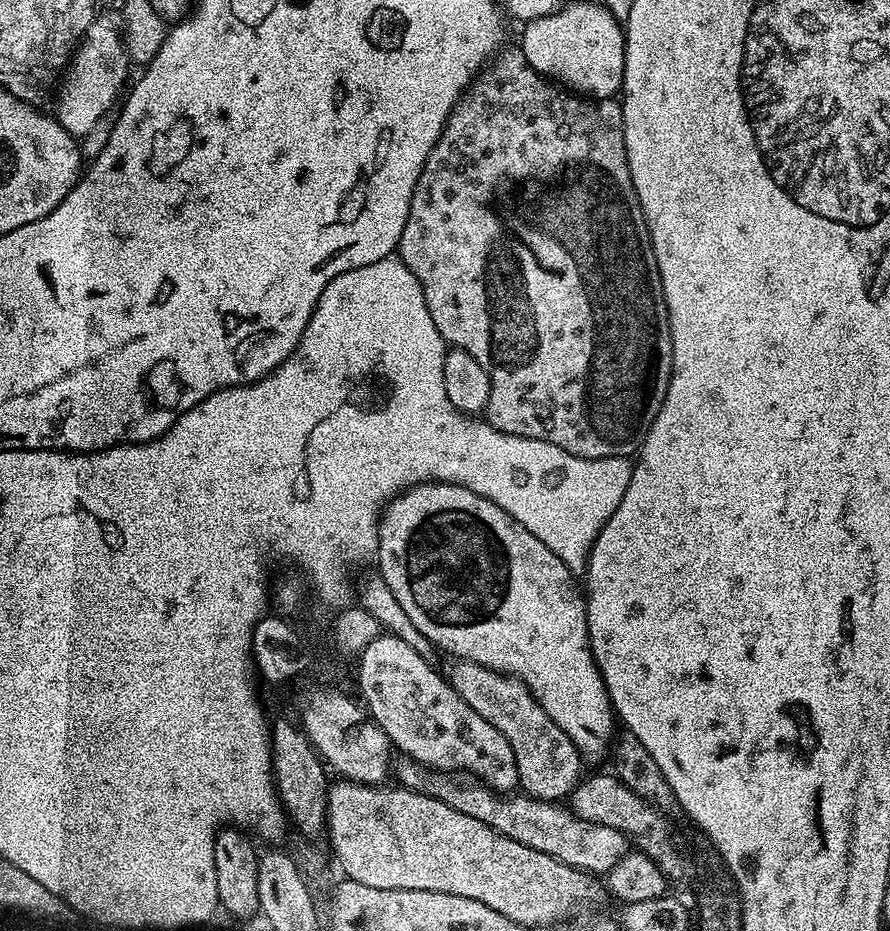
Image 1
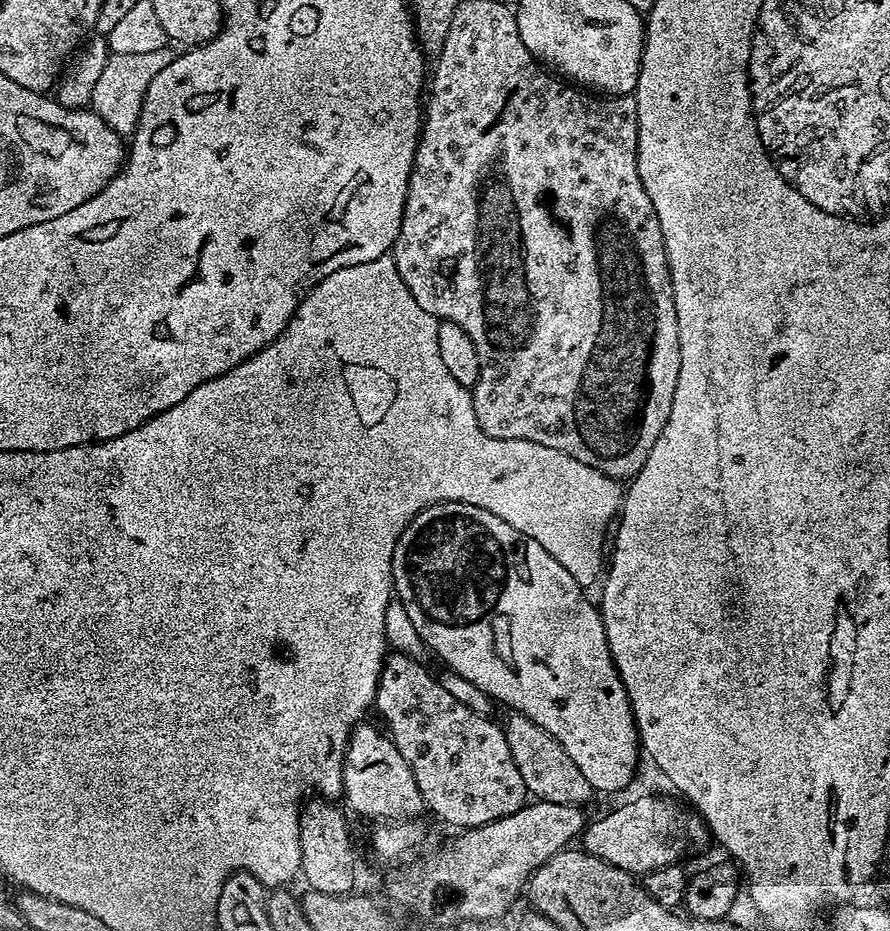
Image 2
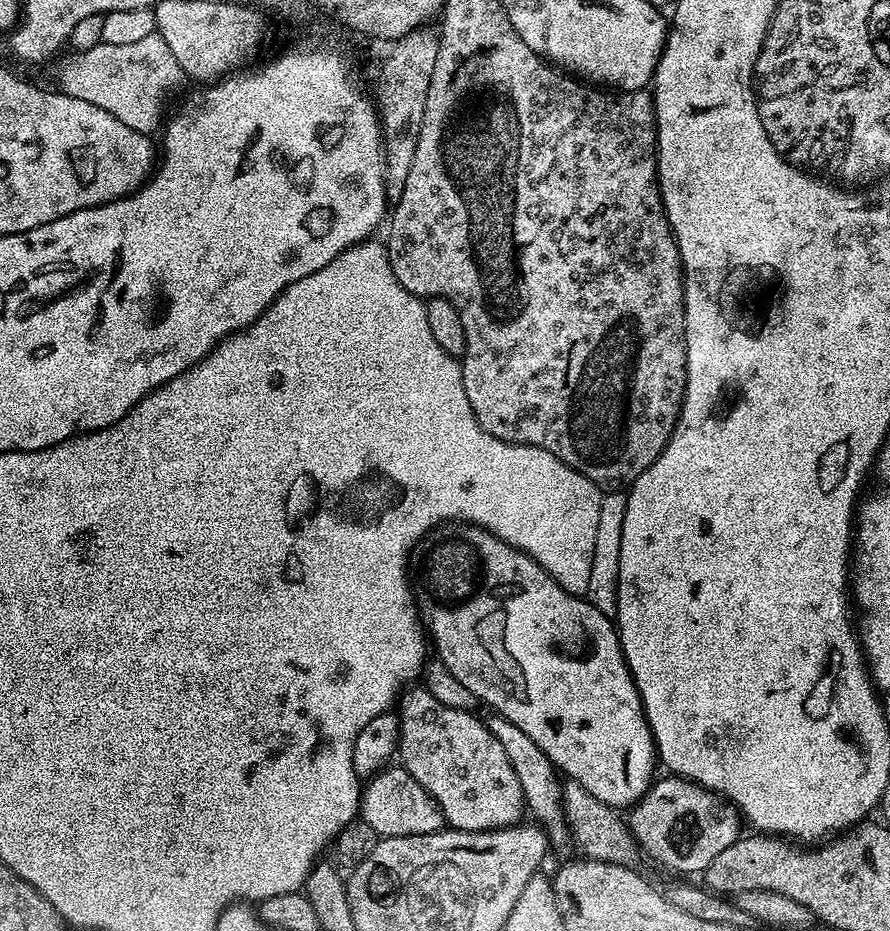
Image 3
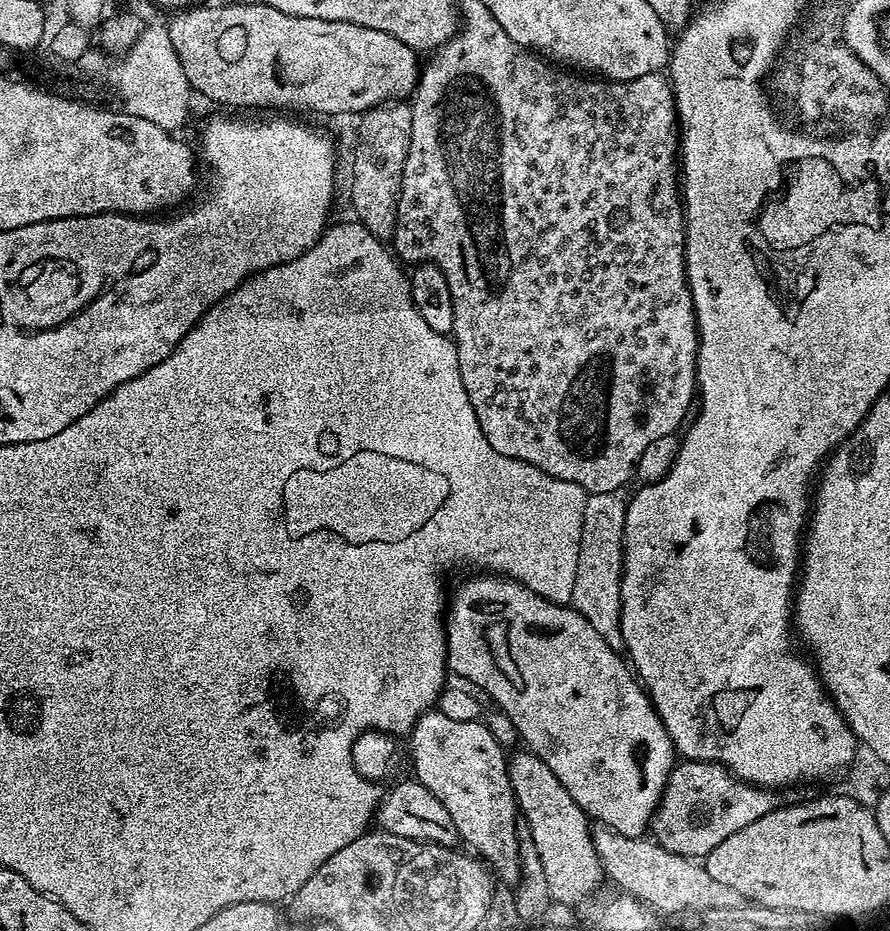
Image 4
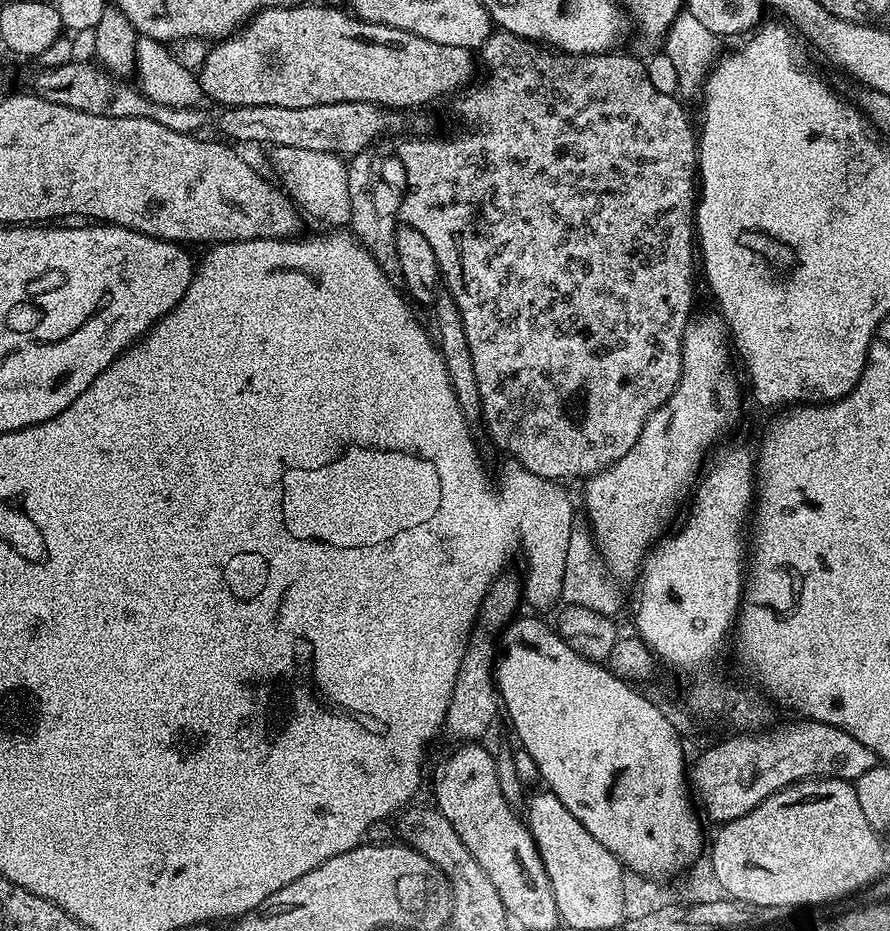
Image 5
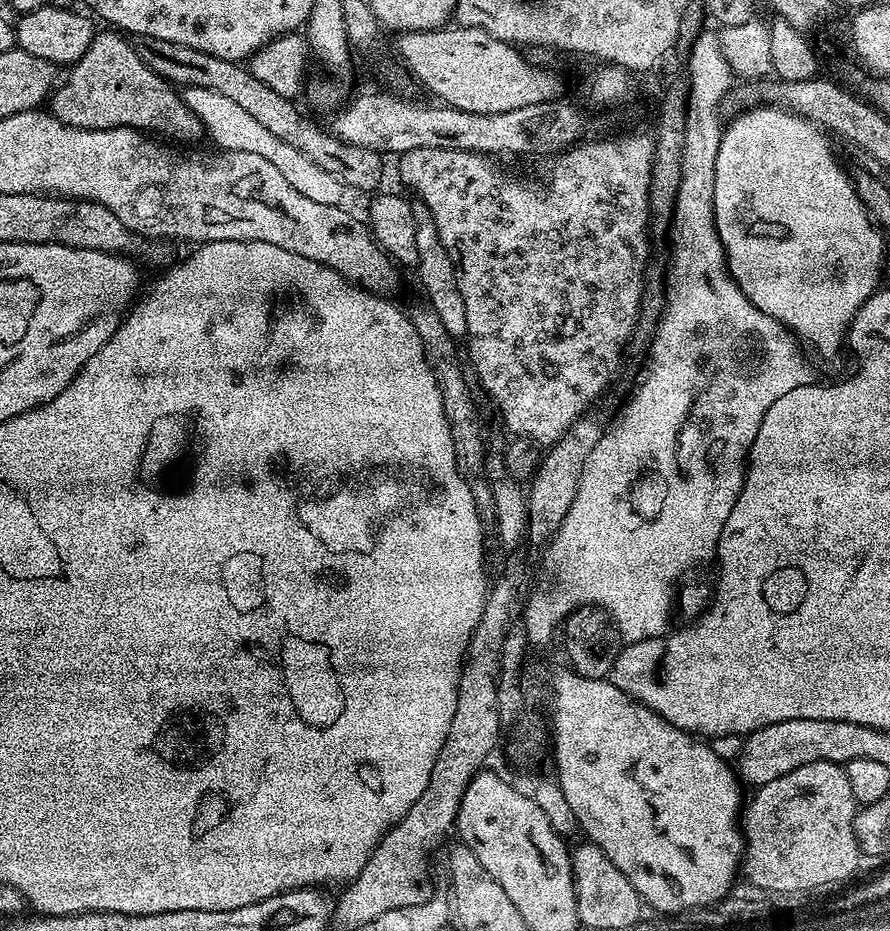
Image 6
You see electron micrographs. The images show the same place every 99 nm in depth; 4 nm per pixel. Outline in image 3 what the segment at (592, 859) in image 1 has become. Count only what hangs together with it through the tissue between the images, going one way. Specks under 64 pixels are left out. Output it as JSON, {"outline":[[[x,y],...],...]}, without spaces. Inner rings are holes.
{"outline":[[[664,774],[661,780],[659,777],[649,788],[648,793],[638,803],[631,805],[626,823],[643,855],[645,852],[654,863],[661,864],[664,868],[673,868],[676,872],[702,874],[708,869],[710,862],[714,862],[714,858],[718,858],[718,854],[726,850],[726,846],[739,840],[742,835],[740,829],[742,817],[733,804],[728,803],[718,793],[695,784],[692,780],[671,774]]]}

